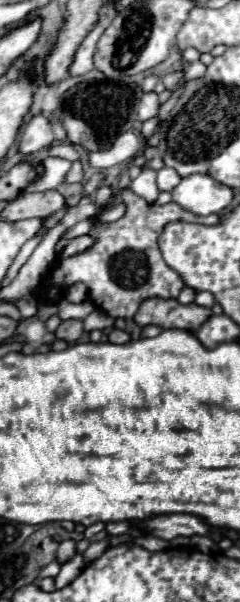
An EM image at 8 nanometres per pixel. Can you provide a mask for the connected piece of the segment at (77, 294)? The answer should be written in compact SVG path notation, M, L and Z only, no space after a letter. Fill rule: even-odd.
M73 284L73 286L69 286L69 288L65 290L65 298L67 298L69 302L83 302L83 300L87 300L89 294L87 294L85 284Z

